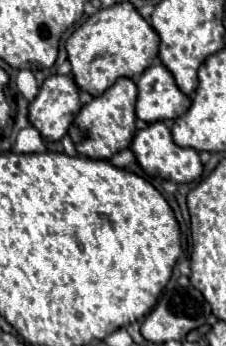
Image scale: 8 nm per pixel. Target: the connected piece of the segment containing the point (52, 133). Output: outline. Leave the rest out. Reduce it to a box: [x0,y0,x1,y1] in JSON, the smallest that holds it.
[29,75,81,141]

